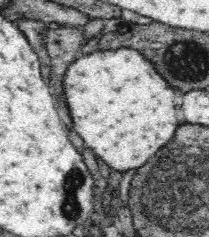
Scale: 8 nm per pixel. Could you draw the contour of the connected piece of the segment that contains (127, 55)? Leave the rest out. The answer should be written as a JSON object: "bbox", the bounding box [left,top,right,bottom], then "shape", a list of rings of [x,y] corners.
{"bbox":[62,48,178,171],"shape":[[[131,48],[79,55],[62,79],[74,131],[116,171],[142,167],[178,129],[174,88],[142,53]]]}

